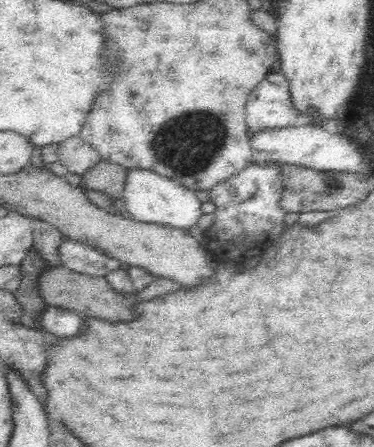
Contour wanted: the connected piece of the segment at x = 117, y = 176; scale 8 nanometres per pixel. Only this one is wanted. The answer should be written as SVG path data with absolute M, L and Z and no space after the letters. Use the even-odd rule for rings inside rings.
M101 159L81 175L79 185L85 189L103 191L113 199L122 198L128 171L128 168Z

